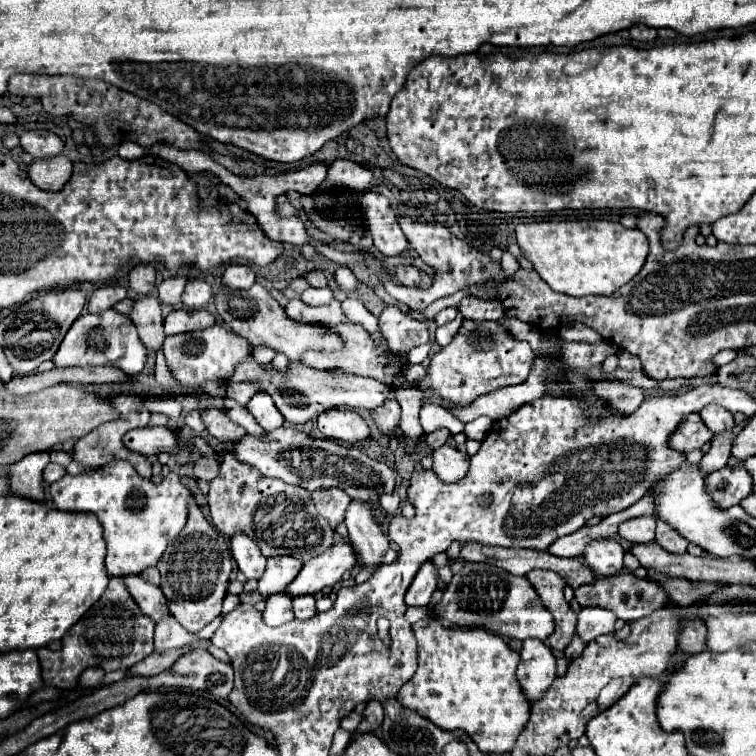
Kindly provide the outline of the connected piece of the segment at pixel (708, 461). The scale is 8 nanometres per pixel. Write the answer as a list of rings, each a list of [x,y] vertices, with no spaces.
[[[740,422],[740,424],[734,426],[734,430],[722,432],[722,434],[718,434],[718,436],[712,438],[712,448],[710,448],[708,454],[704,454],[704,458],[700,462],[702,470],[714,472],[714,470],[720,470],[720,468],[726,466],[726,462],[730,458],[730,446],[732,446],[736,434],[742,432],[744,426],[746,426],[746,422]]]

